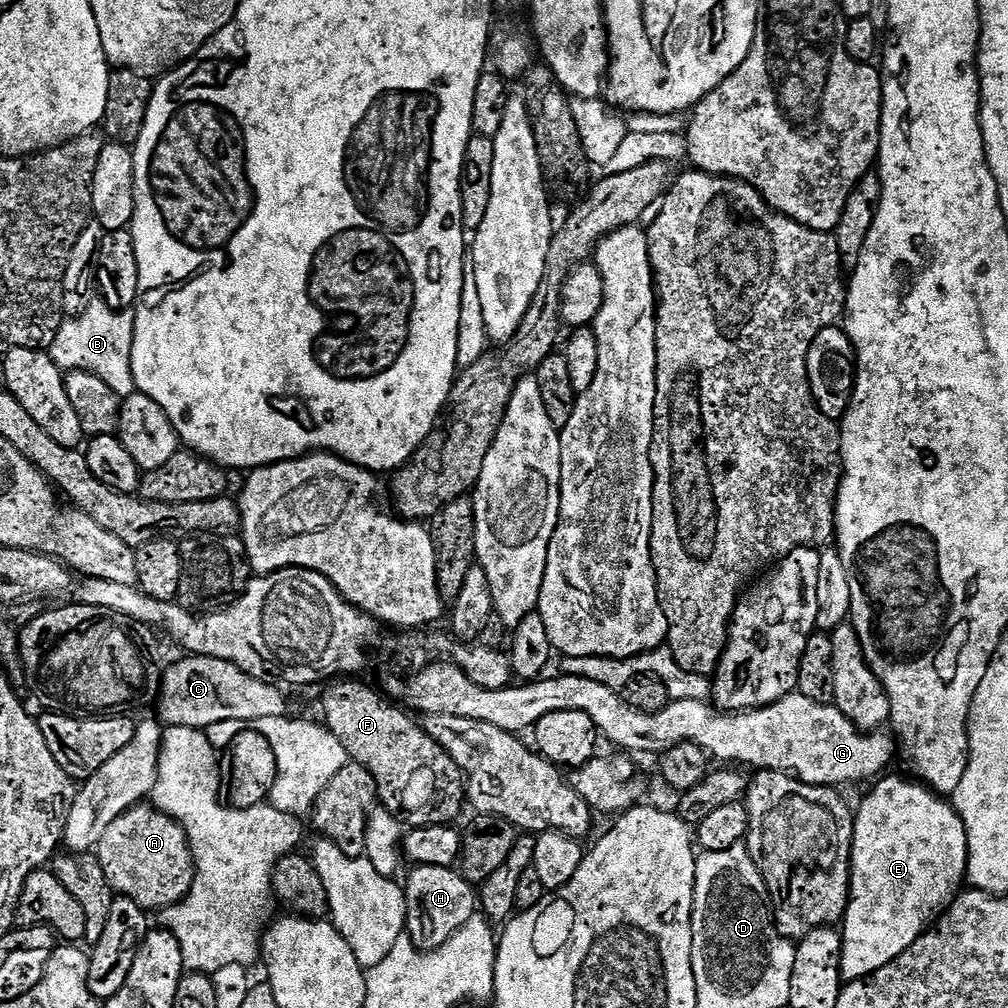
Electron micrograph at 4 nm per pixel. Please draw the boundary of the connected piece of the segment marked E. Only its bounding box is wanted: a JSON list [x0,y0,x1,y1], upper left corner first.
[841,776,968,982]

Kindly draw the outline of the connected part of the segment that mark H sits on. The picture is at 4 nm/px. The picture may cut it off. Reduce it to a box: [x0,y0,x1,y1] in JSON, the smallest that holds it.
[403,864,478,952]

